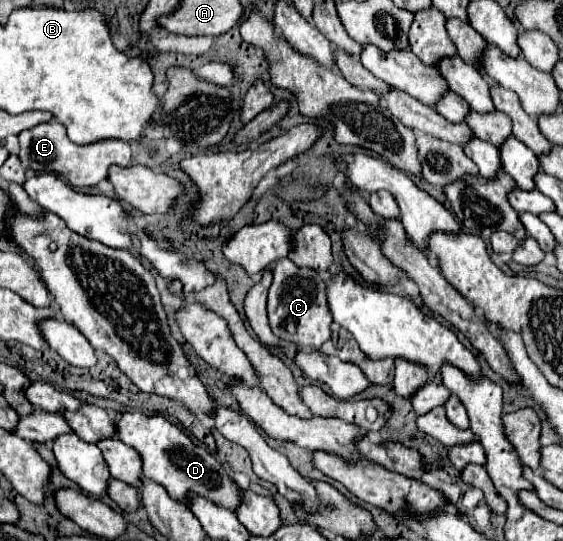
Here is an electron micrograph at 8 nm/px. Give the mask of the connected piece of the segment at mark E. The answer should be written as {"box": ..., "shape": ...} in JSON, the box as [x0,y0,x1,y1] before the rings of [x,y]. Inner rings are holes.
{"box":[18,120,132,186],"shape":[[[56,120],[42,122],[34,128],[28,128],[28,130],[20,132],[18,140],[20,140],[18,158],[24,166],[28,166],[28,170],[62,174],[72,186],[94,186],[94,184],[98,184],[100,180],[106,178],[110,164],[128,166],[130,158],[132,158],[130,142],[116,140],[116,138],[106,138],[106,140],[100,140],[100,142],[78,146],[78,144],[68,140],[64,126]]]}

